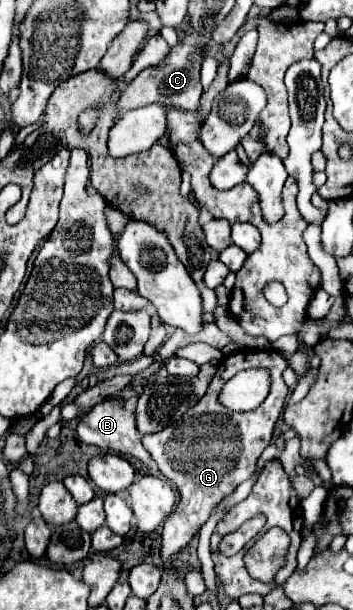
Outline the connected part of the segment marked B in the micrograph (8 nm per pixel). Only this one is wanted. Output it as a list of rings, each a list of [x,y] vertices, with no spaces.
[[[102,401],[102,403],[94,405],[92,411],[78,423],[78,435],[84,443],[96,445],[100,449],[110,449],[110,451],[116,451],[116,453],[122,453],[128,457],[136,457],[146,463],[146,461],[150,461],[150,455],[140,443],[142,435],[136,429],[134,413],[124,409],[122,405],[124,405],[124,401]]]

